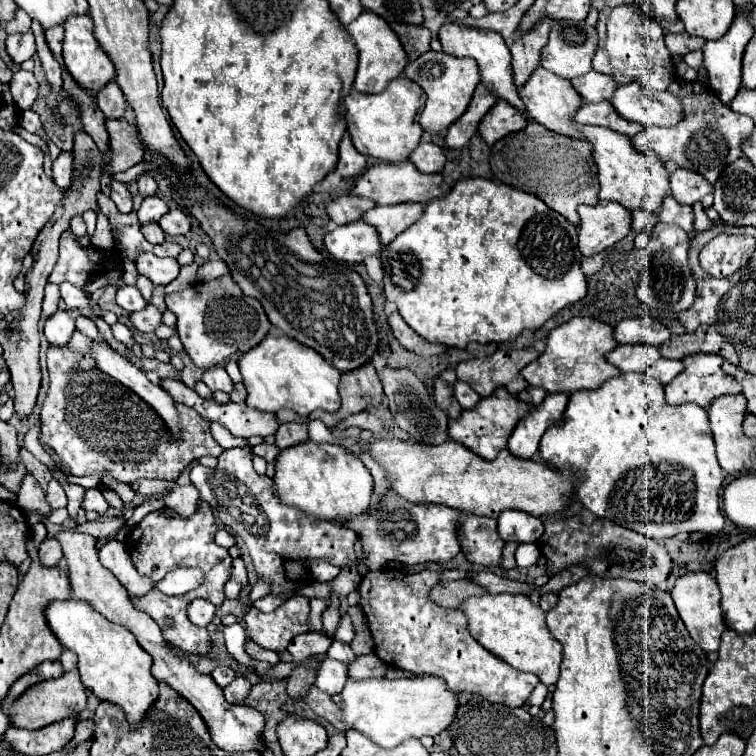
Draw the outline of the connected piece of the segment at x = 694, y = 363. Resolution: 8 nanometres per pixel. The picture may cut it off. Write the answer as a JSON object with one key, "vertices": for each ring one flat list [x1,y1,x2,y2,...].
{"vertices":[[690,354,682,358,684,370,666,384,666,402,684,404,694,402,702,408,722,394,738,394,740,384,734,376,722,372,722,358,718,354]]}

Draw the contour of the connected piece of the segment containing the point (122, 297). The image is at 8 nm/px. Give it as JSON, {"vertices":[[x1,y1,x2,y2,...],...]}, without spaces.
{"vertices":[[122,286,116,294,116,302,118,306,122,306,124,310,128,312,136,312,136,310,142,310,148,302,142,298,140,290,136,286]]}

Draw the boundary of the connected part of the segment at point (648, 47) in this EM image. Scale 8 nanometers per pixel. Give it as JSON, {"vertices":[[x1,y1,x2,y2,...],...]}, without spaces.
{"vertices":[[622,4,600,10,598,18,598,50,592,60,596,72,612,76,618,84,638,82,644,88,662,92,676,80,676,66,664,46,664,30,654,20,644,20,636,4]]}

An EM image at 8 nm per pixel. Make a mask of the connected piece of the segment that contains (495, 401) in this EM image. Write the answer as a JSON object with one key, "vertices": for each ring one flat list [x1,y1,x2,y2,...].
{"vertices":[[500,388,500,390,496,390,496,394,482,398,476,404,476,410,464,410,462,416,458,418,458,422,450,422,448,434,452,440,456,440,456,442,464,444,468,450,472,450,476,456,480,456,484,460,494,460,496,454,506,446,516,424,528,414,528,410,530,410,530,406,524,406,524,402,520,402,516,396,512,396]]}

